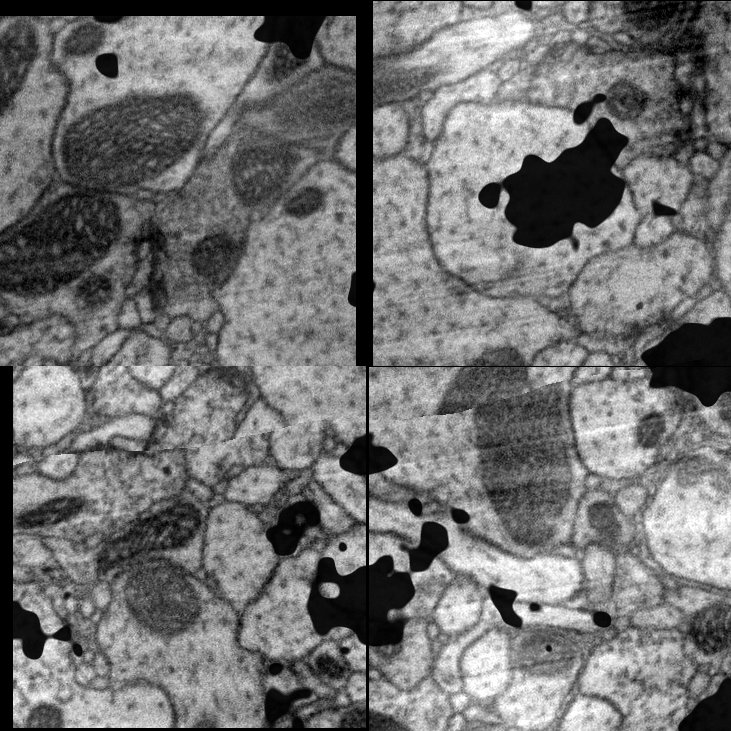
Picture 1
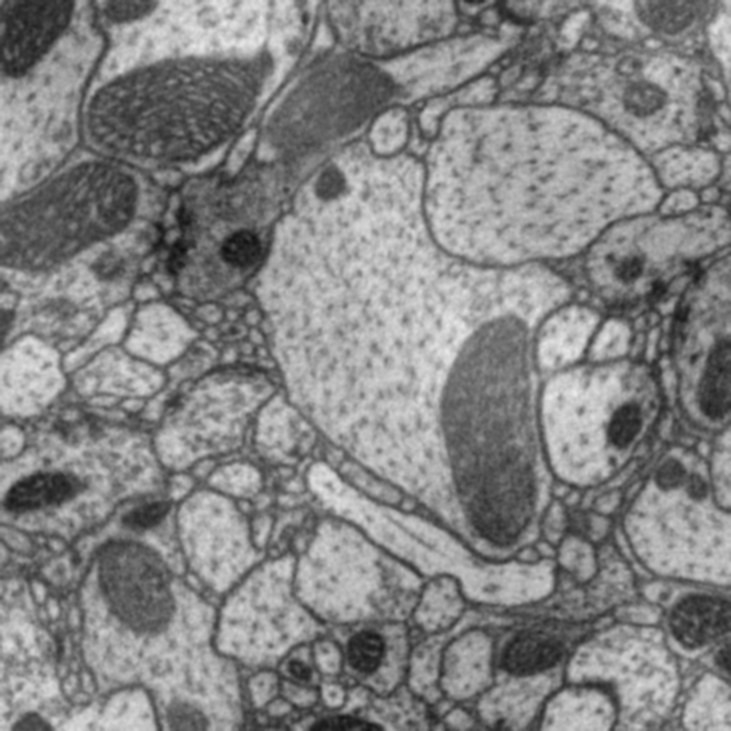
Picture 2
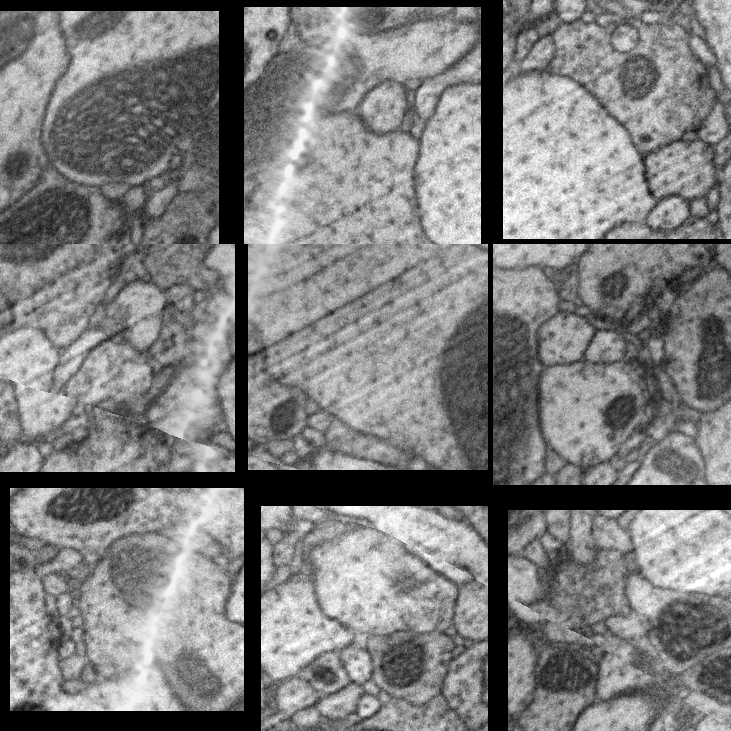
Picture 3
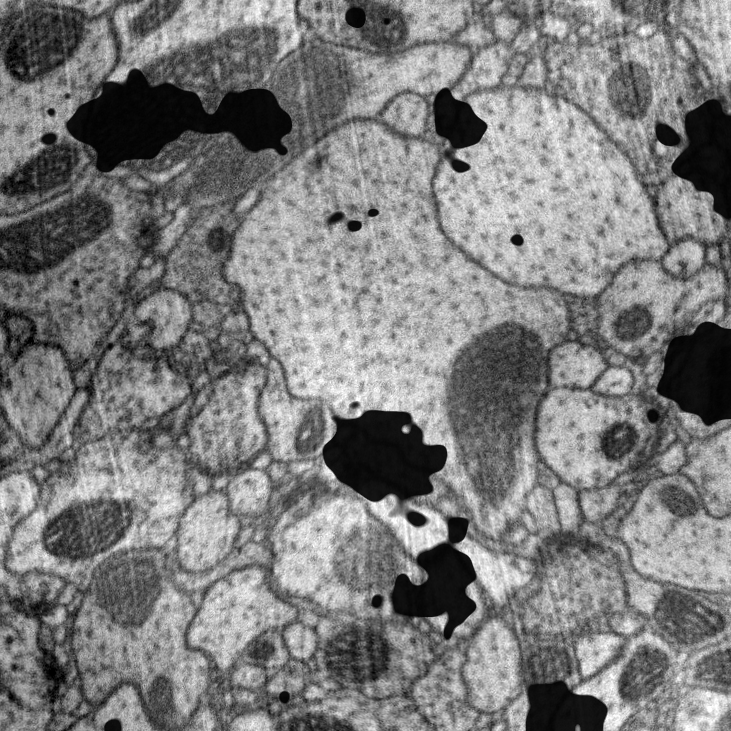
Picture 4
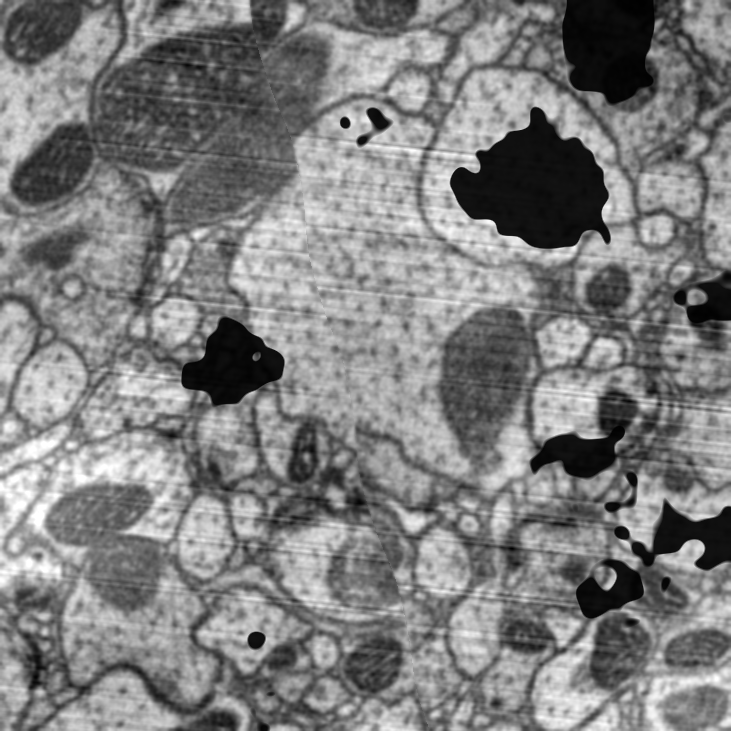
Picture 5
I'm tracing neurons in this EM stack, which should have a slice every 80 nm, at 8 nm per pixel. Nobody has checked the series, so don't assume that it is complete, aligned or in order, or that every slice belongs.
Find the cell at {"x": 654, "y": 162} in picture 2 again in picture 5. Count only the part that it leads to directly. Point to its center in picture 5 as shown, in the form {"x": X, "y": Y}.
{"x": 676, "y": 188}

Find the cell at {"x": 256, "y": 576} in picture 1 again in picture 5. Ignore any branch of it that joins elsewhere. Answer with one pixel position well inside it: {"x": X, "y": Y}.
{"x": 203, "y": 539}

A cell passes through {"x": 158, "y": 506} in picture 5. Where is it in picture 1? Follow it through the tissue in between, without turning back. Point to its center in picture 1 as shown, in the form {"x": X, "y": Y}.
{"x": 109, "y": 488}

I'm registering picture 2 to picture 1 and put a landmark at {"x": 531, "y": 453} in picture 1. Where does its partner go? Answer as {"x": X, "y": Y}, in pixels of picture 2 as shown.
{"x": 501, "y": 464}

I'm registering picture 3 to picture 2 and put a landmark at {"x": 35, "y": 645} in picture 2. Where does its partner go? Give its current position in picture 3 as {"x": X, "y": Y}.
{"x": 37, "y": 635}

